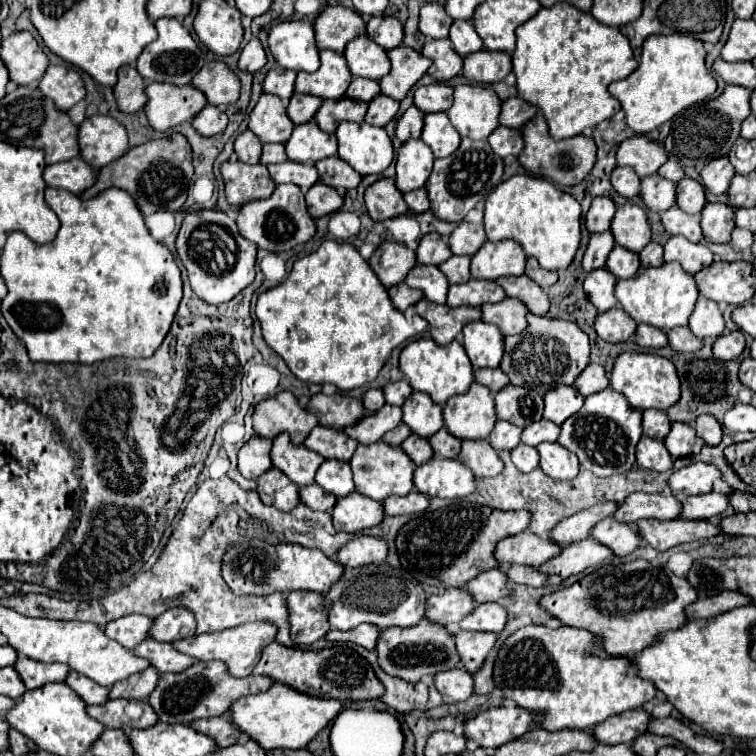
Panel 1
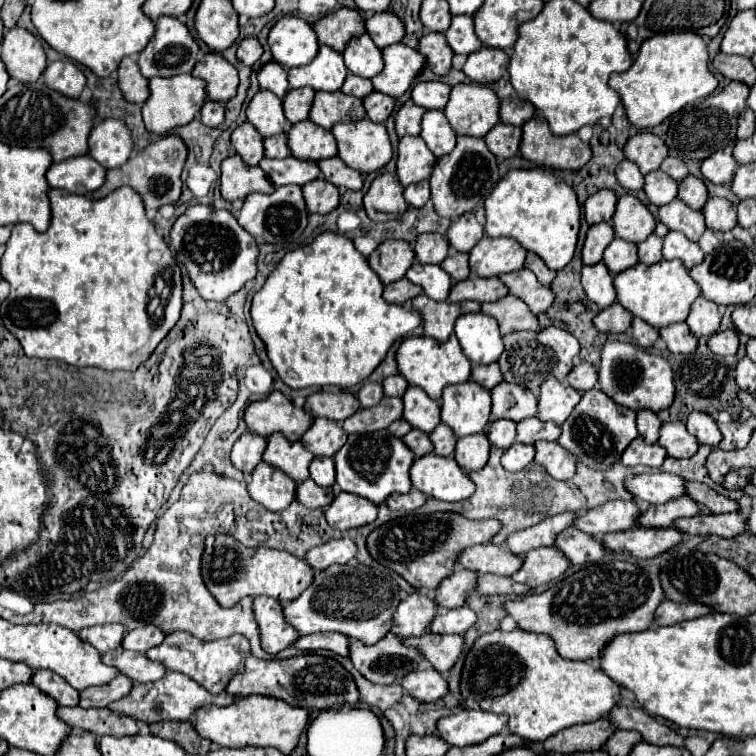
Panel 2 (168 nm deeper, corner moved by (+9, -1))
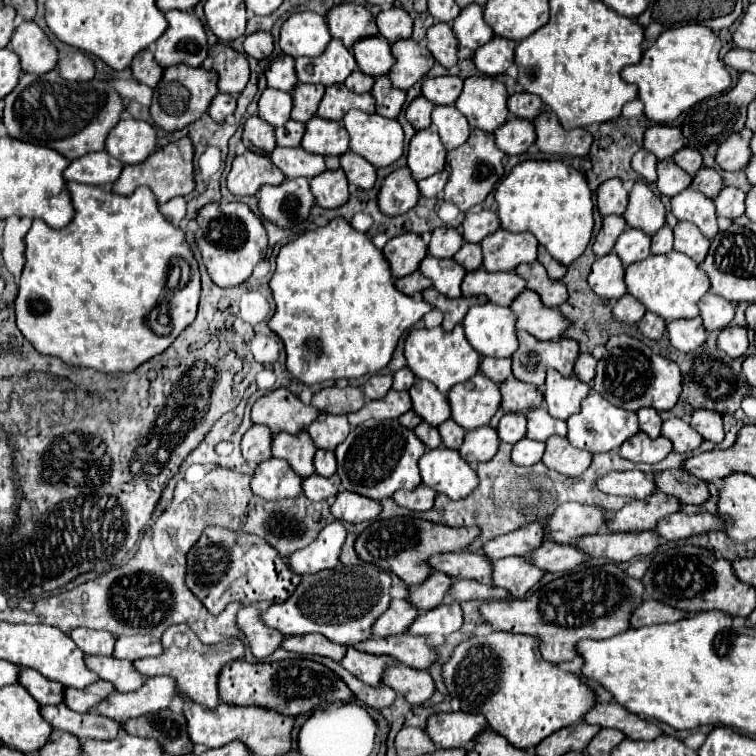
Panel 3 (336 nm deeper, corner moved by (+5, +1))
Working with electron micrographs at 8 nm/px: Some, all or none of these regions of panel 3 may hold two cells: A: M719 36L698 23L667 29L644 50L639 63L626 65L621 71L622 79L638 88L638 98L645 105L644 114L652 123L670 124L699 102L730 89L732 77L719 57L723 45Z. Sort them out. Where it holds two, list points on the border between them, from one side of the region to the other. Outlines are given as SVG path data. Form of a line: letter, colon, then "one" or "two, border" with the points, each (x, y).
A: one

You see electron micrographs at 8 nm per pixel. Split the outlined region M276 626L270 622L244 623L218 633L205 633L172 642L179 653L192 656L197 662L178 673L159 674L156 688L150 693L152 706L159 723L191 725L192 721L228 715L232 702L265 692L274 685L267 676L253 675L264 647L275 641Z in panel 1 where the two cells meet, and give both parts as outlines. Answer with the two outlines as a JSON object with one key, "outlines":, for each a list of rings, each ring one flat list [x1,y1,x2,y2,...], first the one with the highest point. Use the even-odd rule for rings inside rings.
{"outlines":[[[255,621,218,633,205,633,183,638,171,644,179,653,192,656,197,661,222,661,228,674,236,678,245,678,253,675,254,667,260,660,264,647,275,641,276,631,276,626,270,622]],[[197,661,187,670,159,674,158,683,150,693,148,703,158,715,159,723,188,726,192,721,228,715,232,702,244,696,265,692,273,685,274,681,267,676,251,675,236,678,228,674,222,661]]]}

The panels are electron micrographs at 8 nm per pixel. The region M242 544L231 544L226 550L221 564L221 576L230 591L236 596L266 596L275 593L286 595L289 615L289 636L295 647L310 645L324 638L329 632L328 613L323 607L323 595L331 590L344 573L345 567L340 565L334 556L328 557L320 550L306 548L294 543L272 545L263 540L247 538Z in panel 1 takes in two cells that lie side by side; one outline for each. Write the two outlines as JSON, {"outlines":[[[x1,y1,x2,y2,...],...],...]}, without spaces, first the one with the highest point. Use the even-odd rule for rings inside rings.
{"outlines":[[[247,538,242,544,231,544,226,550,221,564,221,576,230,591,236,596,266,596,275,593,288,595,293,591,317,592,324,595,331,590,344,573,345,567,340,565,334,556,328,557,320,550,306,548,294,543,272,545,263,540]],[[293,591,286,595,287,609,289,615,289,636,295,647,310,645,324,638,329,632,328,613,323,607,323,595,317,592]]]}

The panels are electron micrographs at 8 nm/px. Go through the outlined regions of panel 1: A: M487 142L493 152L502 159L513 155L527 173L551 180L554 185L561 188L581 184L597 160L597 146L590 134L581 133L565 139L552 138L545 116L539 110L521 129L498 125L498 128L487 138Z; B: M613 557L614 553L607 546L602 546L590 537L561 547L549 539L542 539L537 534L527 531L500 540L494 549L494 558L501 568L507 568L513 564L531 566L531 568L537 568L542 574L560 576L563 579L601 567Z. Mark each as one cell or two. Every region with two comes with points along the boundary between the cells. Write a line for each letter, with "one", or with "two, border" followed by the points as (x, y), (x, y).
A: two, border (521, 129), (524, 145), (518, 157)
B: two, border (561, 547), (555, 555), (544, 561), (537, 568)

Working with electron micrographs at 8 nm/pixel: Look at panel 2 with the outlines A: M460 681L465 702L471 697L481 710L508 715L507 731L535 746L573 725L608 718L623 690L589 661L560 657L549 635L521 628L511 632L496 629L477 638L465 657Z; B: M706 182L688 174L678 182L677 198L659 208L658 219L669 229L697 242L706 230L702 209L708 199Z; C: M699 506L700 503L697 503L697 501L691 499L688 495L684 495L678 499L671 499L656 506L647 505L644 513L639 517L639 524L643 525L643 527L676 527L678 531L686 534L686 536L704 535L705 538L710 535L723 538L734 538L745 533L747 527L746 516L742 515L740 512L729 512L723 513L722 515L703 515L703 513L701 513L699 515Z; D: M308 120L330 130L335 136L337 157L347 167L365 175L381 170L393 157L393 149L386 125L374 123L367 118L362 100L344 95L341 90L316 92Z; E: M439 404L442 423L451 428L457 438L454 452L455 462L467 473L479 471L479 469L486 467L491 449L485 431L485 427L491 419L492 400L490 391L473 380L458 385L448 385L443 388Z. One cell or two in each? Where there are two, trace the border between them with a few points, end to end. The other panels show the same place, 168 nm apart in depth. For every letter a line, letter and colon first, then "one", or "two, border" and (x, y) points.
A: one
B: two, border (677, 198), (685, 202), (692, 209), (701, 211)
C: two, border (698, 514), (677, 518), (672, 523), (672, 526)
D: two, border (365, 116), (354, 121), (337, 122), (330, 130)
E: two, border (485, 432), (477, 432), (457, 438)

